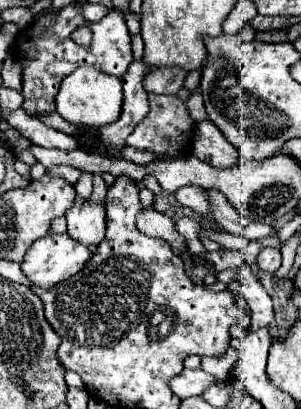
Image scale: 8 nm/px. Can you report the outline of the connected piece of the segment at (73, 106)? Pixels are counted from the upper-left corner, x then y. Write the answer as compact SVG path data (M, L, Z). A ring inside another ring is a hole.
M78 67L78 71L70 73L62 81L62 87L56 95L56 111L62 119L70 123L86 125L86 127L102 127L118 121L122 111L122 101L124 101L124 95L122 95L120 77L106 75L94 67Z

